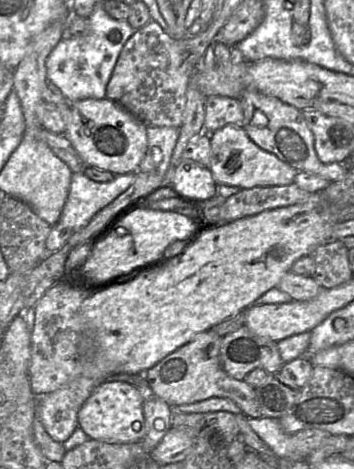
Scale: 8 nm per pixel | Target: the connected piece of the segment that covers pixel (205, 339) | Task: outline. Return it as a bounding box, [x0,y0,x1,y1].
[144,330,261,418]

